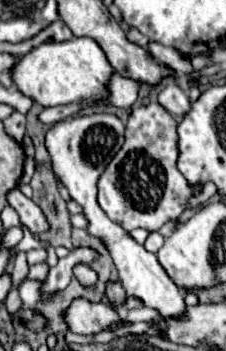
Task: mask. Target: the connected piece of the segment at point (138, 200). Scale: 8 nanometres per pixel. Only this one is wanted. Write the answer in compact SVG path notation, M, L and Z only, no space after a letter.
M150 102L130 112L124 132L124 146L106 166L98 182L98 202L108 218L126 230L160 230L168 220L188 210L188 200L202 188L190 188L178 172L176 120L158 102Z

